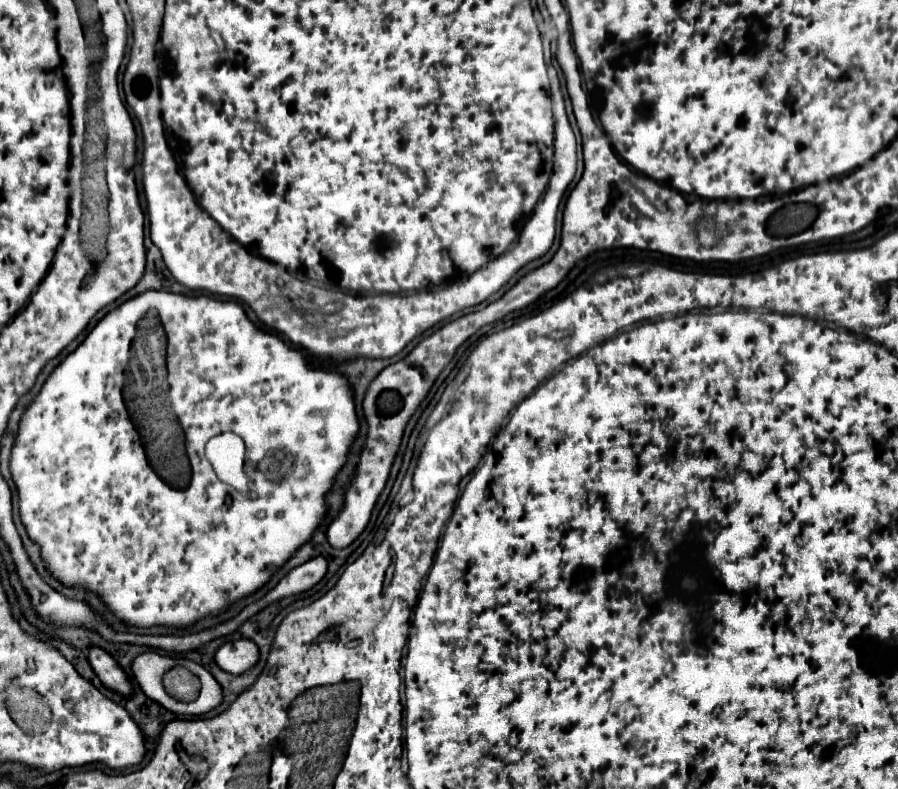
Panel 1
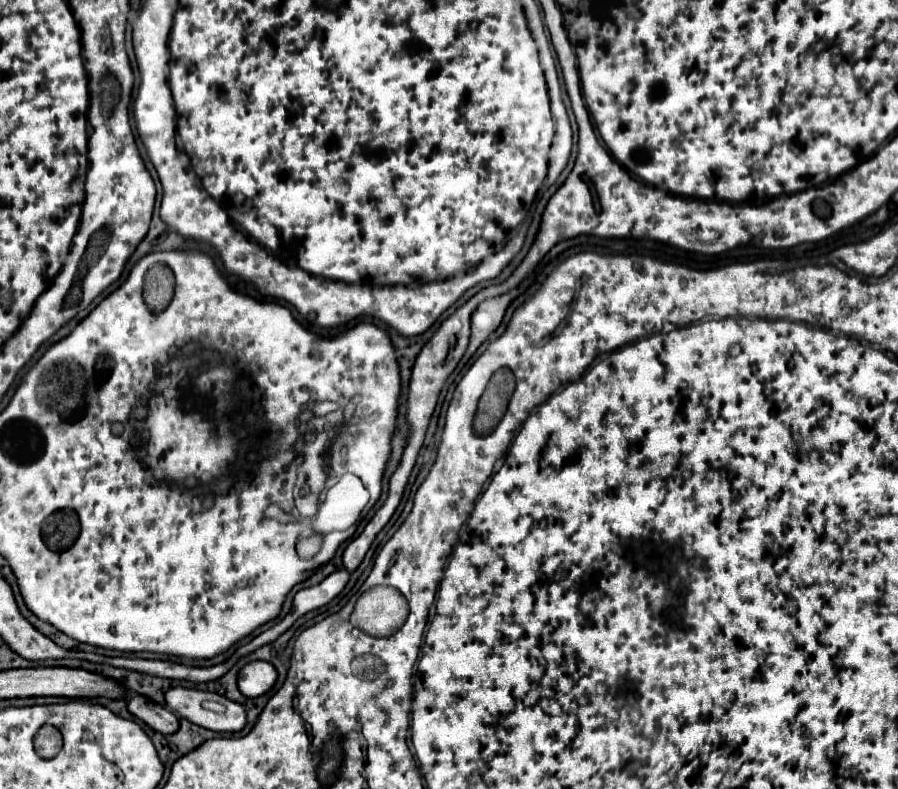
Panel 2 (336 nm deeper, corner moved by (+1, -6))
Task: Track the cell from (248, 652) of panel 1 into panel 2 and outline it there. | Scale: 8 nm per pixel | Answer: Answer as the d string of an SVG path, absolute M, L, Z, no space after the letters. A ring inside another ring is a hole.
M255 660L245 664L237 676L239 690L247 698L257 698L265 694L275 684L275 680L277 680L277 670L273 668L273 664L265 660Z

